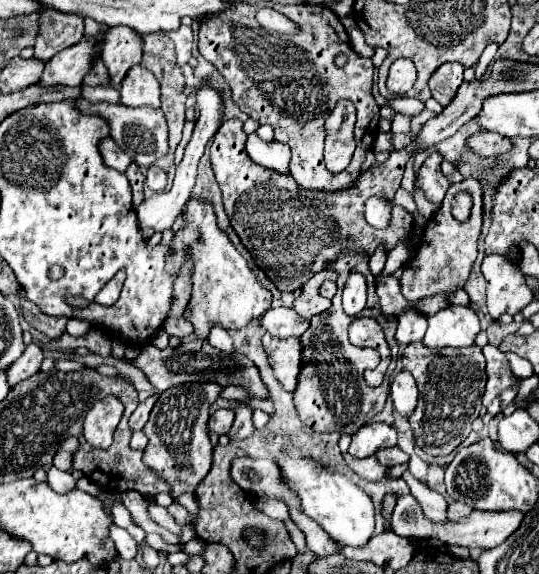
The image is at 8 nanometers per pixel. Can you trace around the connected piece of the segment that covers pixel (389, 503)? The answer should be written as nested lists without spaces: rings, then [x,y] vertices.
[[[387,494],[381,502],[381,512],[383,512],[383,518],[385,518],[385,530],[391,530],[391,512],[395,508],[395,502],[397,502],[395,494]]]

